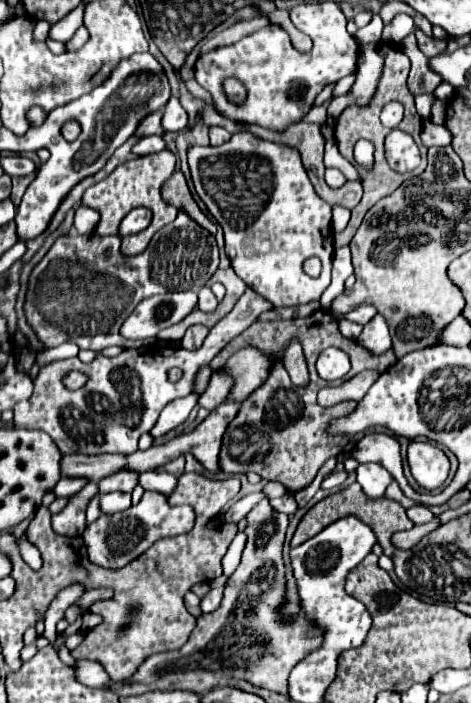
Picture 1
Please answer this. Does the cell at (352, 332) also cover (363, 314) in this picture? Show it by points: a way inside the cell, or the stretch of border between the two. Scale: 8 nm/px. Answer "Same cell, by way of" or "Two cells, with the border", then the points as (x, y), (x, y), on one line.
Two cells, with the border (339, 322), (341, 320), (348, 320), (363, 326)

